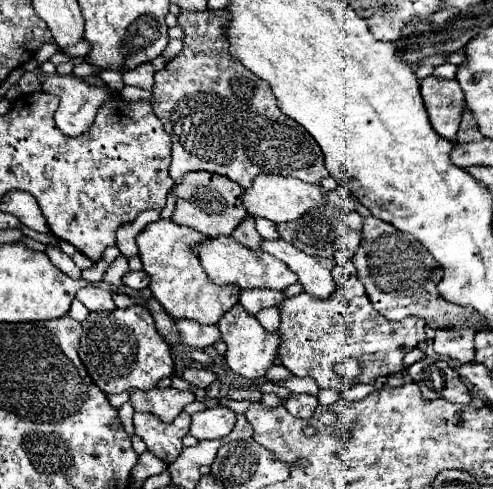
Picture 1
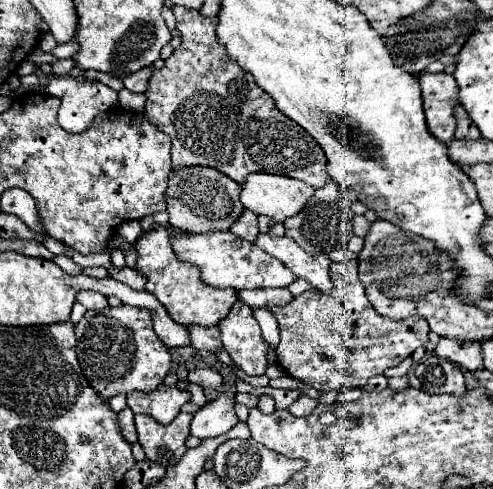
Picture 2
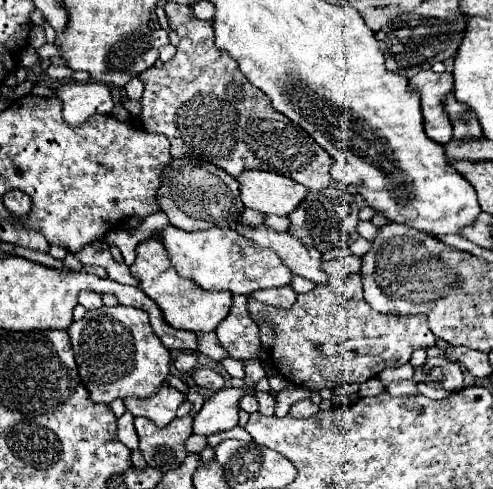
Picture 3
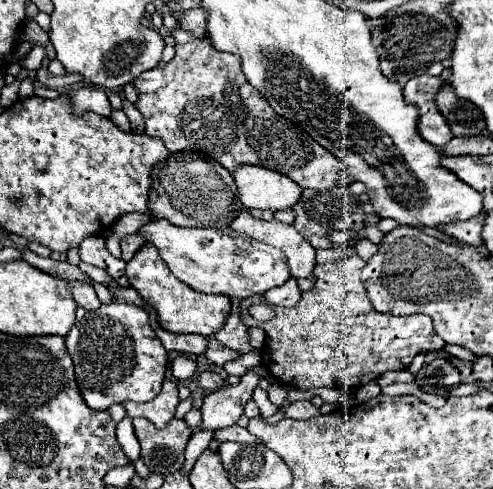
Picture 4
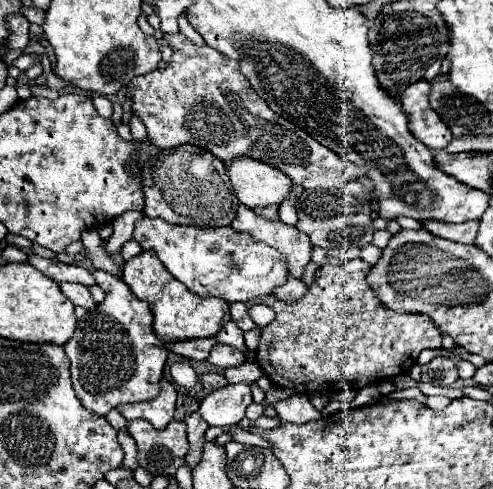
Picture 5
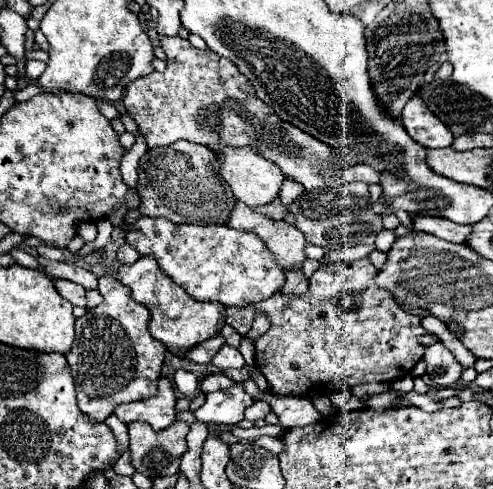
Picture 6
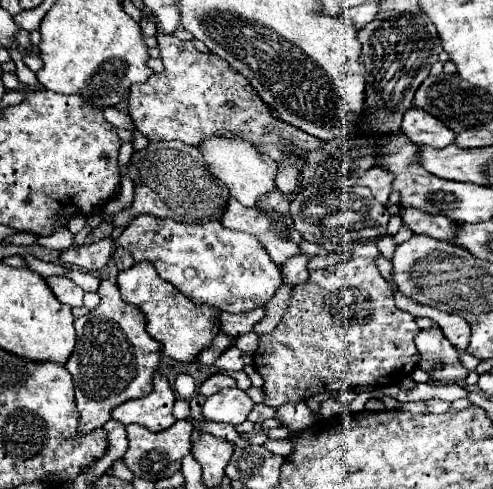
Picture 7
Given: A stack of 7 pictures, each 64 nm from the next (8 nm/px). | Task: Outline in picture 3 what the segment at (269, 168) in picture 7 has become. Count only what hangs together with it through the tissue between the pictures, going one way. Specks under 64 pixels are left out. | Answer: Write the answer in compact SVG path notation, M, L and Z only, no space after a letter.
M244 170L236 180L240 182L244 206L264 214L288 216L308 192L302 184L292 182L292 178L264 170Z

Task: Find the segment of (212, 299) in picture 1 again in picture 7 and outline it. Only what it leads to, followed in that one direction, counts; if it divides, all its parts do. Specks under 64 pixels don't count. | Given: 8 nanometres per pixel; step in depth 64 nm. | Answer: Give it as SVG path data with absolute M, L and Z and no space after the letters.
M140 262L128 270L122 270L116 284L120 288L122 300L140 308L140 312L146 316L146 332L160 342L160 352L176 362L194 362L196 356L206 350L210 346L210 340L220 332L220 310L212 306L196 306L180 290L166 284L166 280L160 280L156 276L156 270L148 262Z

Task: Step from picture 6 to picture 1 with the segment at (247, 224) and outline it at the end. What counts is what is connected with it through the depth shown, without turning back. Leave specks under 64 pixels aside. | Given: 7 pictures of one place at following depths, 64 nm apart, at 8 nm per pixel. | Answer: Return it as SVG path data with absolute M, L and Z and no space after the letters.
M278 238L278 240L262 240L260 250L276 256L292 272L296 272L300 284L304 286L304 290L308 290L312 296L324 300L336 288L334 278L332 278L332 268L334 268L332 258L308 256L308 254L294 248L290 242L286 242L282 238Z

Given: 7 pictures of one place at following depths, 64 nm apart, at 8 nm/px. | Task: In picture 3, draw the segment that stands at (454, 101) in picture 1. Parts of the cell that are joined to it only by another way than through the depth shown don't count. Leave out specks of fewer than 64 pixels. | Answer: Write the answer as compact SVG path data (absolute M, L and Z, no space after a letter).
M422 70L410 78L410 88L420 94L426 136L438 144L446 144L452 138L452 124L444 112L442 100L454 88L452 74Z

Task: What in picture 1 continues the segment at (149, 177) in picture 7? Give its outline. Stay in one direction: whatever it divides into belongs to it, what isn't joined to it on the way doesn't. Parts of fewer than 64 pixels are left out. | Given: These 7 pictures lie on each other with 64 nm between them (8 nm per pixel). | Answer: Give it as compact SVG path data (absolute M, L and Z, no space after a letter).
M188 172L180 182L172 188L176 196L176 208L170 220L180 226L194 228L204 236L230 236L232 230L246 218L246 210L242 208L242 188L228 180L226 176L218 176L214 172Z

